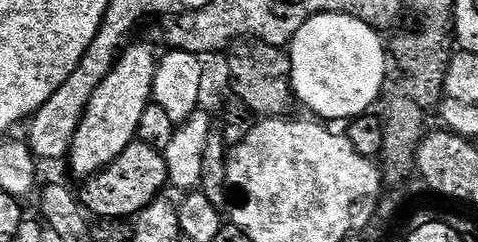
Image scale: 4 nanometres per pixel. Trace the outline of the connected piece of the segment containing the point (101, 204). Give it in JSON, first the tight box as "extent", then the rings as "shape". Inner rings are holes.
{"extent":[79,139,169,219],"shape":[[[134,139],[105,169],[88,178],[79,190],[79,200],[82,206],[94,218],[116,217],[132,219],[143,207],[147,207],[156,197],[162,196],[169,185],[169,172],[165,162],[165,154],[155,147],[147,147],[147,143]]]}

